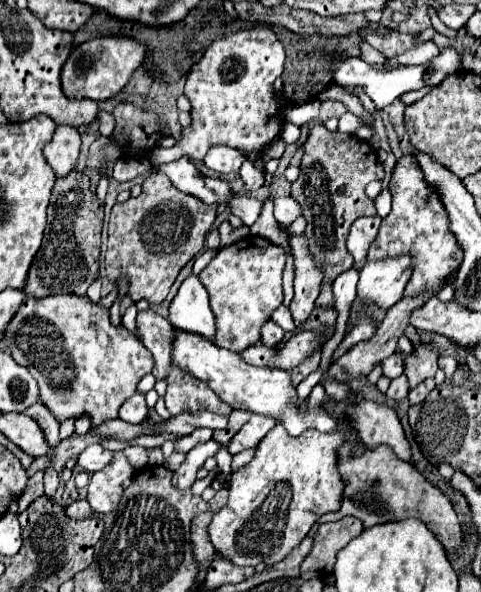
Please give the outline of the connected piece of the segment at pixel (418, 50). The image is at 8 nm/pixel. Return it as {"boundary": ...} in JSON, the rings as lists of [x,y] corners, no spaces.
{"boundary":[[[433,40],[414,47],[397,57],[388,58],[388,65],[430,65],[431,60],[439,54]]]}

